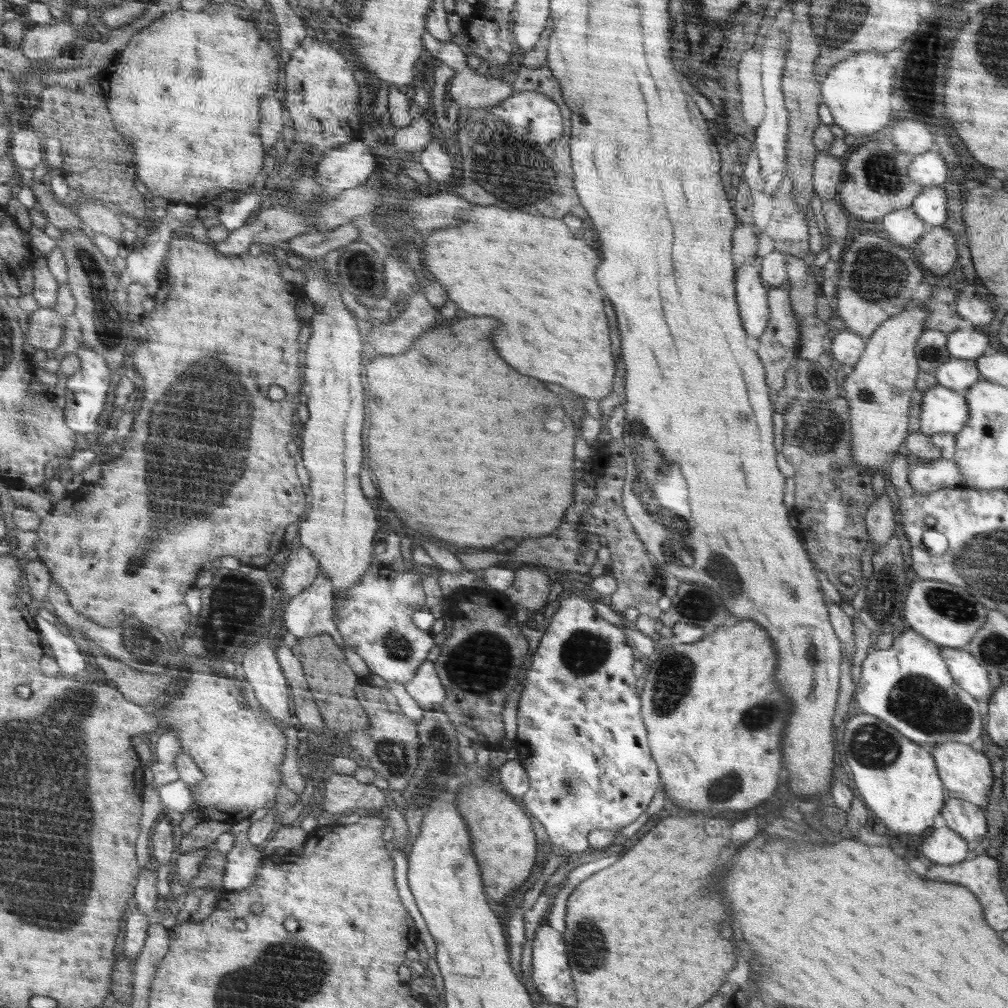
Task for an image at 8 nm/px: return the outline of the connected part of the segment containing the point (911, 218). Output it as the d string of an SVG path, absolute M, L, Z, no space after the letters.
M911 207L892 211L891 215L885 216L884 220L879 222L879 226L884 228L889 240L906 248L913 247L917 240L926 234L928 228Z

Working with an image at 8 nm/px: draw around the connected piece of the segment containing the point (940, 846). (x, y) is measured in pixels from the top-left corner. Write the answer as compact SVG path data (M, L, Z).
M948 826L936 828L924 840L922 854L930 858L931 862L939 865L960 863L968 854L966 841L955 829Z

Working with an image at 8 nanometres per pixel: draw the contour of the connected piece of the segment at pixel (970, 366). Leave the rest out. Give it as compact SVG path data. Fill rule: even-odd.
M950 358L943 362L935 370L935 377L937 384L963 393L982 379L974 360L960 358Z

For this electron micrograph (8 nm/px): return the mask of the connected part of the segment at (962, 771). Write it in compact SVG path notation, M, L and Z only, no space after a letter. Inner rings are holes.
M947 742L935 746L933 752L936 768L939 768L940 776L944 784L947 785L950 797L967 800L982 807L988 804L988 792L992 788L994 778L992 778L992 772L990 772L990 762L982 754L982 751L976 752L966 744Z

